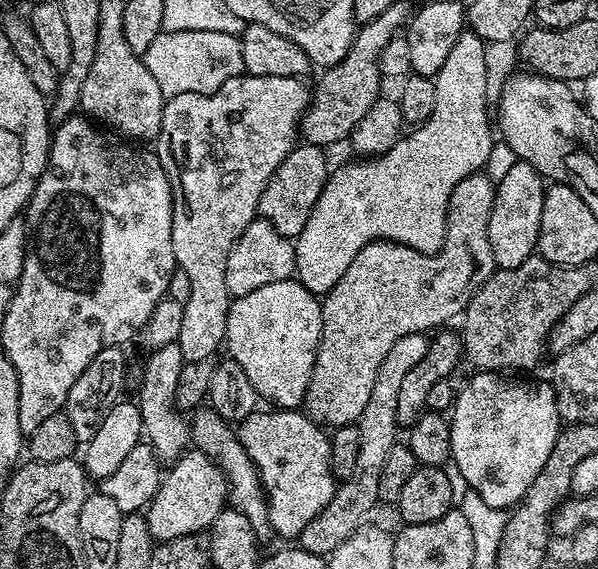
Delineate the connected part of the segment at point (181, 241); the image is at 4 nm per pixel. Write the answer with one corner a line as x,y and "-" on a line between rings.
242,75
235,79
227,79
227,83
223,83
223,87
219,87
219,91
214,93
188,93
187,95
175,95
174,97
168,98
163,107
163,119
161,120
161,130
159,135
155,139
155,152
157,158
161,160
161,166
163,171
167,175
169,185
173,189
173,214
171,215
171,247
175,247
175,259
177,260
178,269
187,271
188,277
191,279
191,295
187,298
187,303
183,305
183,327
179,330
179,339
177,340
177,346
179,351
183,351
186,361
194,361
195,359
207,359
213,357
216,354
216,349
219,350
225,344
225,332
227,331
227,315
229,314
229,302
231,300
229,292
227,291
227,259
229,258
229,252
233,249
233,243
239,239
239,235
243,235
243,231
250,223
252,223
258,216
257,204
259,199
263,195
263,187
267,187
267,183
271,179
271,175
279,167
279,163
283,163
283,159
287,159
287,155
292,151
294,145
298,144
299,141
299,126
301,123
301,117
305,113
306,107
309,105
309,98
311,96
310,86
299,77
251,77
248,75

